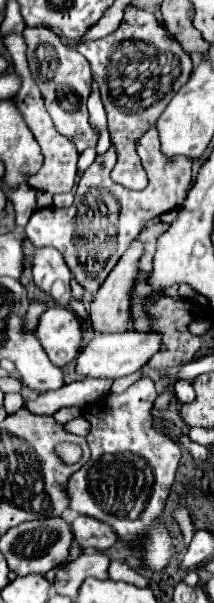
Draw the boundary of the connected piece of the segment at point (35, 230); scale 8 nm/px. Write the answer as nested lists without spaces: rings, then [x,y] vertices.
[[[151,126],[137,140],[137,152],[149,174],[149,186],[145,190],[133,192],[109,178],[113,160],[117,160],[115,146],[111,144],[109,150],[97,156],[95,162],[81,174],[75,202],[69,208],[49,206],[35,210],[25,228],[25,234],[35,248],[57,248],[67,260],[73,278],[91,294],[97,292],[99,284],[103,284],[105,276],[115,268],[129,242],[139,236],[145,224],[167,210],[179,208],[187,196],[187,186],[191,182],[191,160],[181,156],[167,160],[159,148],[159,132],[155,126]]]

